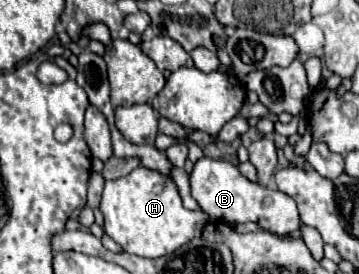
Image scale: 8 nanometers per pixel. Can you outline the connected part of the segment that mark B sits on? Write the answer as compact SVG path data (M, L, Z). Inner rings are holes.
M202 157L194 163L194 169L190 173L190 187L192 197L200 203L202 211L210 215L212 221L224 221L224 223L248 223L256 221L264 231L270 233L292 233L300 229L300 217L296 209L296 201L288 197L282 191L264 189L258 183L248 181L234 163L226 159L210 159ZM266 199L270 199L266 203Z

